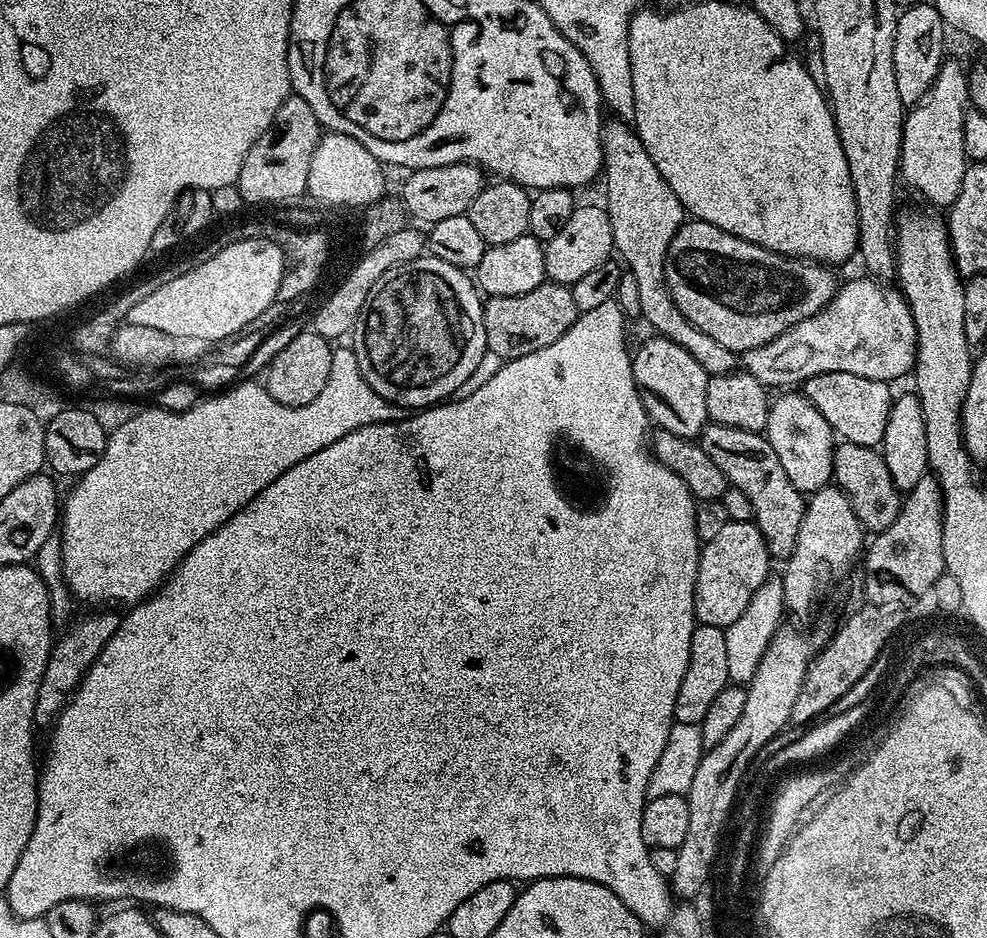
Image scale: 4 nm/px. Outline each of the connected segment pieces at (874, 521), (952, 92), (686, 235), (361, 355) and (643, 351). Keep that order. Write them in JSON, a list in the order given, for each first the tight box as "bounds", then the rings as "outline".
[{"bounds":[832,440,902,533],"outline":[[[849,440],[837,443],[832,450],[832,475],[840,491],[852,501],[856,517],[865,529],[878,533],[898,518],[902,493],[894,486],[890,470],[886,470],[886,462],[877,449],[858,446]]]},{"bounds":[899,59,970,210],"outline":[[[945,59],[928,93],[904,117],[899,179],[903,183],[905,180],[928,203],[925,205],[940,210],[947,209],[958,198],[964,171],[970,163],[962,142],[962,122],[970,107],[967,84],[965,65]]]},{"bounds":[665,219,838,354],"outline":[[[689,219],[670,242],[665,280],[678,310],[726,349],[743,354],[818,314],[834,298],[838,279],[831,267],[797,260],[746,242],[710,222]]]},{"bounds":[350,254,488,410],"outline":[[[427,254],[419,256],[414,262],[406,262],[402,266],[394,266],[390,270],[386,270],[382,274],[382,278],[378,278],[378,282],[374,282],[374,290],[370,290],[360,311],[360,317],[356,320],[356,327],[350,333],[350,346],[356,352],[358,366],[366,378],[366,382],[370,382],[370,386],[374,386],[374,390],[378,394],[382,394],[382,398],[386,398],[391,404],[399,404],[405,410],[431,408],[433,404],[455,397],[458,386],[462,386],[462,382],[466,382],[466,378],[470,378],[470,374],[474,374],[478,362],[482,362],[485,352],[488,351],[486,330],[484,329],[484,300],[473,277],[465,269],[450,266],[450,262],[442,262],[442,258],[434,258]]]},{"bounds":[631,334,709,438],"outline":[[[652,334],[650,336],[651,337],[649,340],[644,340],[641,342],[640,349],[638,349],[637,352],[635,349],[635,351],[631,353],[634,382],[636,383],[637,390],[640,391],[640,401],[646,410],[649,421],[651,421],[656,428],[665,428],[666,430],[670,430],[670,434],[678,434],[679,436],[687,436],[689,438],[699,437],[700,432],[703,430],[705,424],[709,423],[708,411],[706,410],[706,386],[708,385],[709,374],[702,368],[702,366],[698,364],[697,359],[695,359],[693,355],[688,354],[682,346],[678,345],[678,343],[668,340],[667,337],[659,334]]]}]

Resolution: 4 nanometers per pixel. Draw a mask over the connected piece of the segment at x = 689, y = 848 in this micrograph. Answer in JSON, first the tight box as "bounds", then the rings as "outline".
{"bounds":[670,626,814,902],"outline":[[[782,626],[774,634],[770,646],[766,646],[766,654],[762,654],[762,662],[758,662],[758,670],[754,672],[754,678],[747,684],[746,710],[742,710],[742,718],[734,722],[734,730],[718,742],[718,746],[707,749],[698,762],[698,771],[694,774],[694,782],[690,786],[687,794],[688,805],[690,806],[690,823],[686,829],[686,839],[682,841],[682,846],[676,849],[678,854],[678,866],[674,874],[670,877],[670,887],[673,897],[680,902],[690,902],[695,896],[701,895],[708,884],[708,879],[712,876],[712,867],[716,864],[716,855],[720,852],[720,835],[724,832],[724,827],[729,827],[730,817],[737,807],[738,797],[741,795],[740,783],[744,780],[744,771],[748,768],[748,763],[783,730],[789,727],[794,702],[798,699],[798,693],[802,690],[802,682],[806,678],[808,668],[814,659],[814,647],[812,640],[808,636],[803,636],[800,632],[788,626]]]}

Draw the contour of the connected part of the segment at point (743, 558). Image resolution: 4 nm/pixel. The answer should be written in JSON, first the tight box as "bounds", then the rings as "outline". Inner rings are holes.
{"bounds":[694,520,774,627],"outline":[[[728,520],[713,534],[703,541],[698,562],[696,578],[696,597],[694,610],[699,623],[706,626],[730,627],[750,606],[754,590],[762,586],[770,575],[768,567],[774,564],[768,554],[768,547],[752,520]]]}

